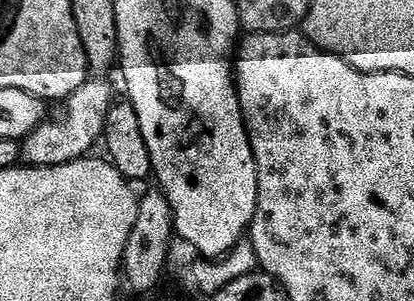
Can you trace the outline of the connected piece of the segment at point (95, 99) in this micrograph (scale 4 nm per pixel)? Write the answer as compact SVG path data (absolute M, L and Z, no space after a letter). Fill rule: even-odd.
M92 76L88 81L78 88L70 97L63 99L60 111L56 115L45 117L44 123L38 128L34 128L32 134L27 134L20 142L20 161L28 168L50 168L51 166L61 166L76 162L79 158L89 157L92 150L103 139L104 125L106 124L106 112L112 107L114 95L112 95L112 86L108 83L109 79L104 76Z

